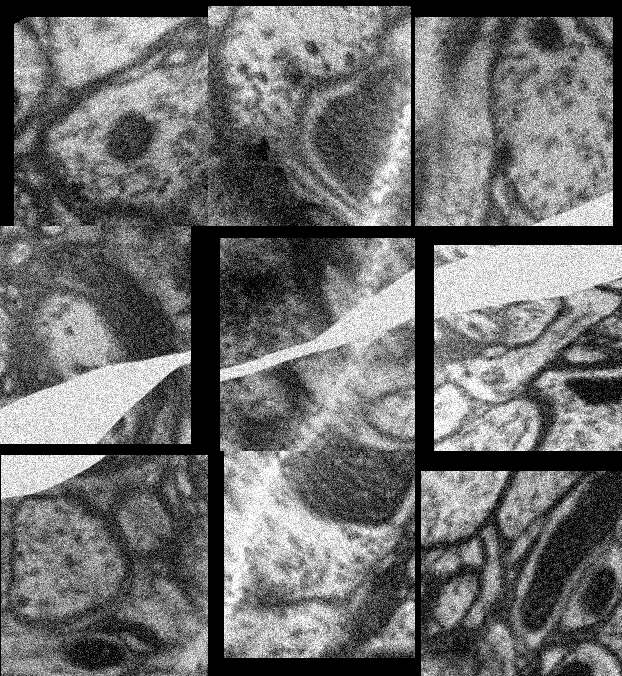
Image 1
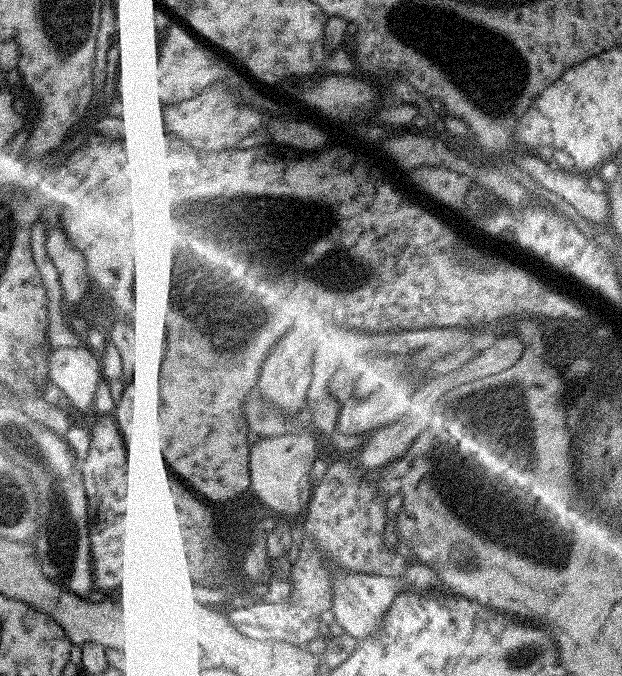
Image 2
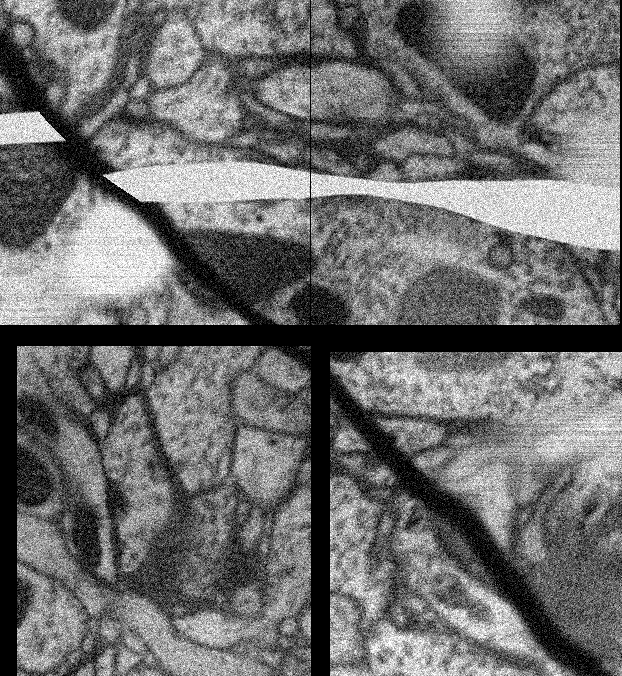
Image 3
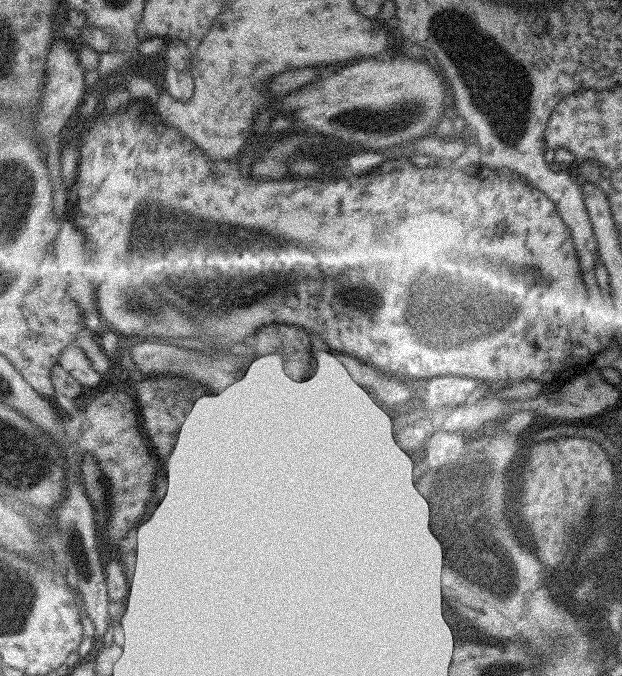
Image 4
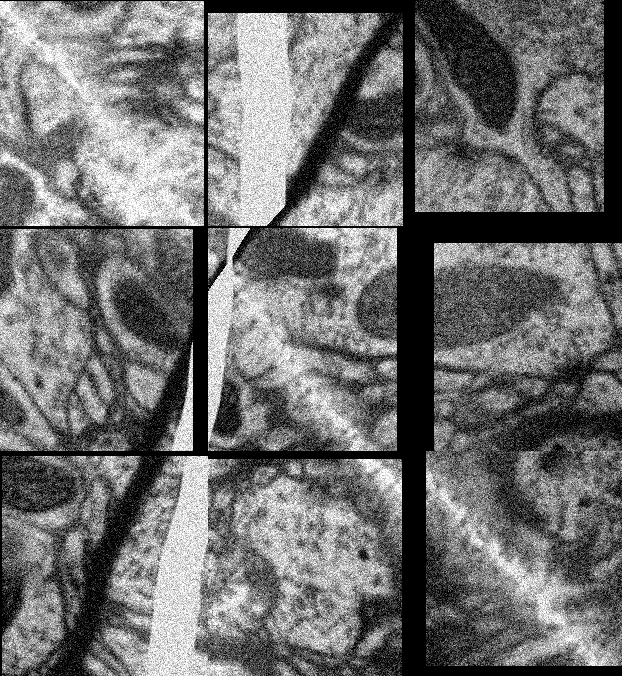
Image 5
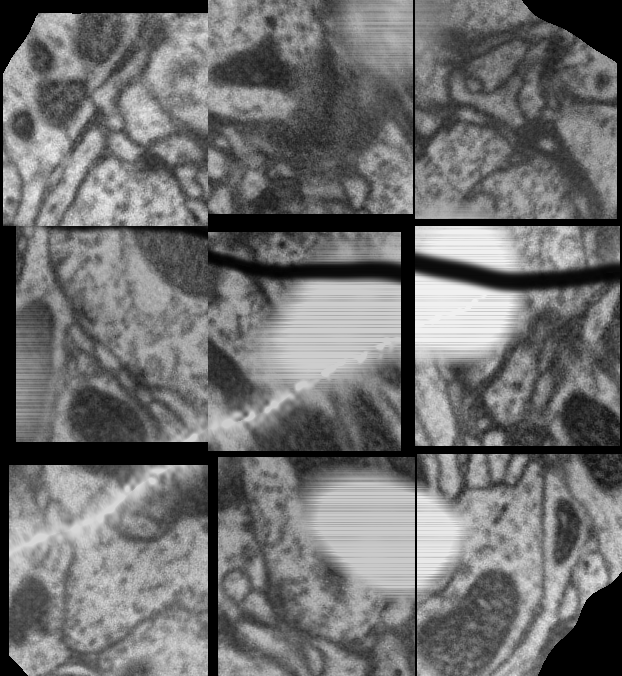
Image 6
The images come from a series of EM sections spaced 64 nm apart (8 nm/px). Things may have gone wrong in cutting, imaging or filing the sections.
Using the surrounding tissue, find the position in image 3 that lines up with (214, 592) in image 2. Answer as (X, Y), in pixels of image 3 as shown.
(168, 592)

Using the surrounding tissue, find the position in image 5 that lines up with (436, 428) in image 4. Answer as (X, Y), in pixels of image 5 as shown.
(380, 404)

